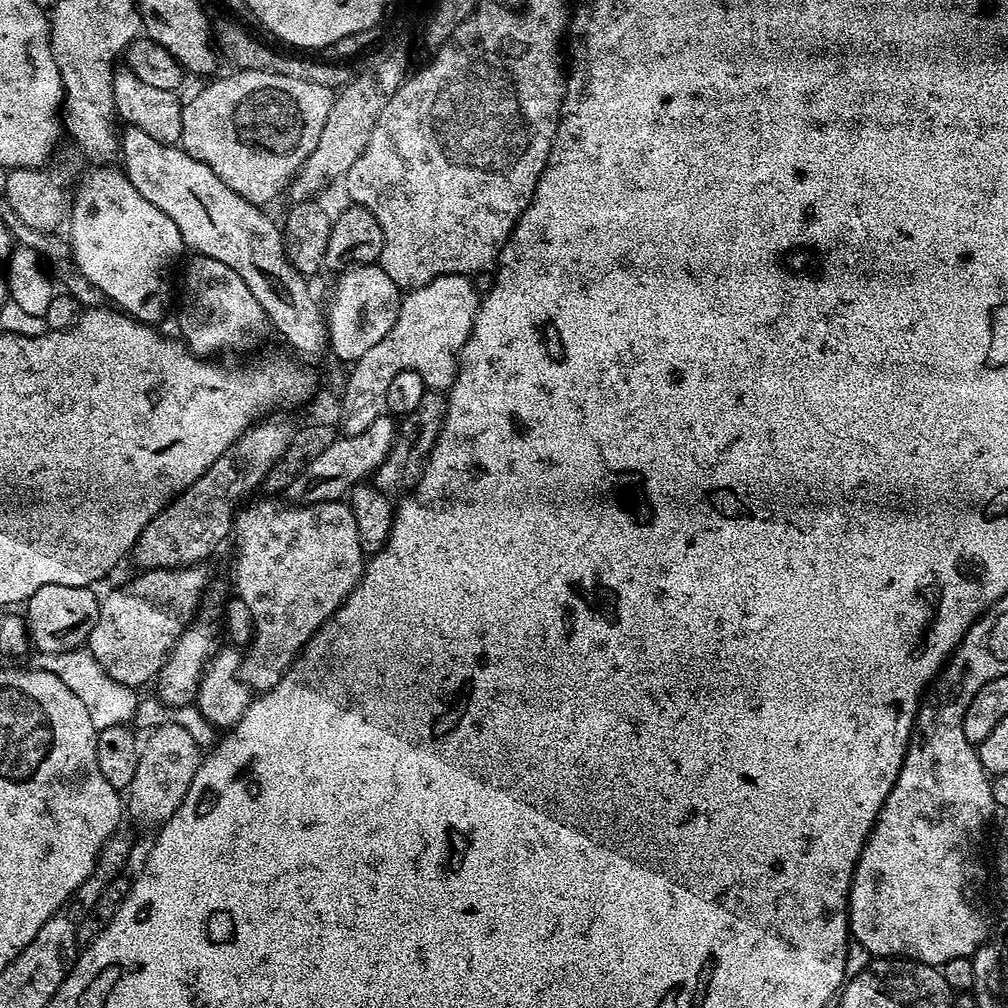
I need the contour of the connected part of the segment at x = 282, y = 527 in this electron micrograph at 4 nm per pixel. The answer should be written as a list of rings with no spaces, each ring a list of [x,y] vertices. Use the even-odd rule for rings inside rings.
[[[264,498],[257,504],[245,503],[244,509],[237,511],[234,516],[234,536],[240,539],[240,553],[236,556],[236,588],[238,597],[250,608],[250,614],[253,618],[252,641],[243,653],[240,661],[240,679],[253,693],[268,692],[283,678],[284,671],[296,661],[300,651],[308,644],[308,640],[318,629],[320,629],[327,620],[339,610],[341,602],[354,590],[354,586],[364,575],[364,566],[366,563],[366,549],[360,542],[358,526],[354,522],[354,514],[347,503],[339,500],[331,500],[325,504],[306,504],[303,506],[292,506],[296,508],[283,508],[280,504],[275,504],[275,499]]]

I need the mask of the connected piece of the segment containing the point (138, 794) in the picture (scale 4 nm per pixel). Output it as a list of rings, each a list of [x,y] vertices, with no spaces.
[[[164,724],[156,728],[148,736],[148,741],[143,741],[138,770],[134,774],[134,782],[130,789],[132,801],[126,804],[127,811],[140,824],[153,824],[159,826],[168,820],[174,810],[186,798],[190,790],[190,782],[194,782],[194,774],[198,770],[202,759],[202,751],[196,745],[192,732],[180,724]]]

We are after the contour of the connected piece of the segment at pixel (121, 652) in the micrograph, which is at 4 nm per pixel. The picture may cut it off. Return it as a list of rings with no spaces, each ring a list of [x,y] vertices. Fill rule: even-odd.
[[[204,566],[154,568],[139,575],[137,584],[101,599],[98,622],[94,622],[94,630],[90,630],[86,641],[86,650],[100,669],[114,682],[133,690],[155,681],[168,653],[195,620],[209,587]]]

